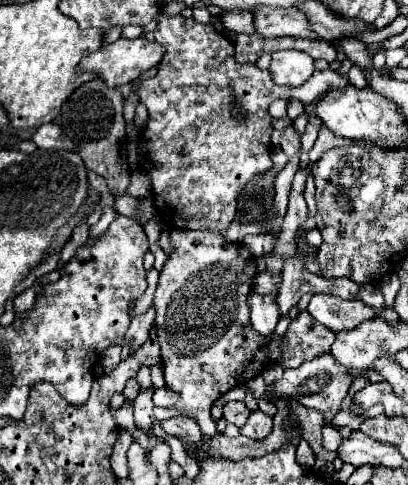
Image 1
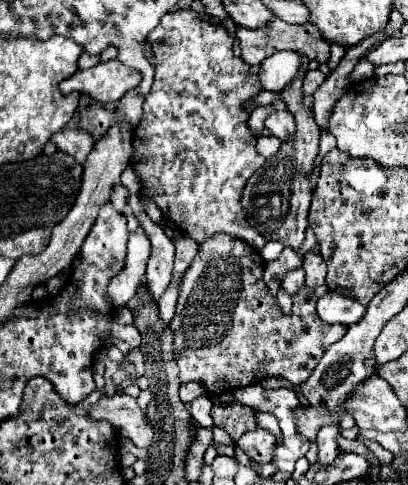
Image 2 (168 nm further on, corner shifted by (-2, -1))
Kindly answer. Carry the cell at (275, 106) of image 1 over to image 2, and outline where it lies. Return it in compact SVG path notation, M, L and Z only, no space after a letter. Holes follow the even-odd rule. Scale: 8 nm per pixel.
M263 106L263 108L255 108L253 112L251 112L251 116L249 116L249 126L251 126L251 130L255 130L255 136L261 136L261 132L263 132L263 122L265 122L265 116L269 114L273 110L273 106Z

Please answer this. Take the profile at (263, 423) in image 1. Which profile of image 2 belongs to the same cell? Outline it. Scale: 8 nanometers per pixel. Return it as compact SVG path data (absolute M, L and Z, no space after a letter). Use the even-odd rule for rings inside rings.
M257 428L253 432L243 434L243 438L239 438L237 446L257 464L265 464L271 462L271 454L275 448L275 436L269 434L263 428Z

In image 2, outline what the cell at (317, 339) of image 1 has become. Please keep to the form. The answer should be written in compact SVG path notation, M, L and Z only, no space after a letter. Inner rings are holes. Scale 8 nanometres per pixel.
M215 234L215 238L209 238L201 244L197 258L183 276L177 310L173 322L169 324L175 334L173 350L181 370L179 380L183 384L199 380L213 396L219 396L221 392L235 392L241 386L257 384L269 376L281 376L299 386L311 376L311 370L315 370L327 346L345 336L345 326L321 322L315 312L317 296L313 288L305 286L299 290L299 294L293 296L291 314L283 314L275 296L267 290L267 284L263 284L263 264L261 254L253 246L239 238L231 238L229 234Z

